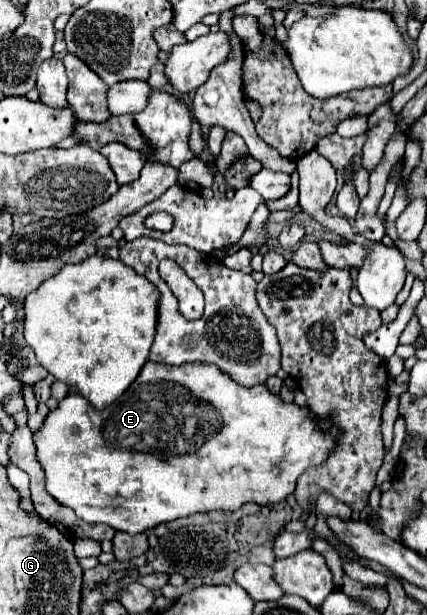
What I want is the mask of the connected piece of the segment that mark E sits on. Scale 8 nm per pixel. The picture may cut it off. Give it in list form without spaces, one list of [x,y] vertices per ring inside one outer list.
[[[146,362],[140,376],[130,384],[130,388],[104,412],[98,412],[82,394],[70,392],[64,400],[60,400],[58,408],[52,410],[40,432],[34,434],[36,454],[38,460],[46,472],[46,490],[50,496],[54,496],[64,506],[72,508],[78,518],[82,518],[88,524],[108,524],[114,530],[122,530],[126,534],[140,534],[148,532],[154,526],[162,522],[170,522],[176,518],[184,518],[196,512],[210,512],[210,510],[238,510],[246,502],[256,502],[260,506],[272,506],[282,500],[286,500],[296,490],[296,480],[302,476],[310,466],[322,466],[326,462],[326,456],[332,454],[332,448],[338,442],[338,426],[322,428],[320,422],[314,418],[314,412],[310,412],[308,406],[298,406],[296,402],[286,404],[278,394],[272,394],[264,384],[262,386],[238,386],[228,374],[222,374],[222,370],[216,370],[216,366],[210,366],[206,362],[194,362],[194,364],[182,364],[182,366],[162,366],[160,362]]]

